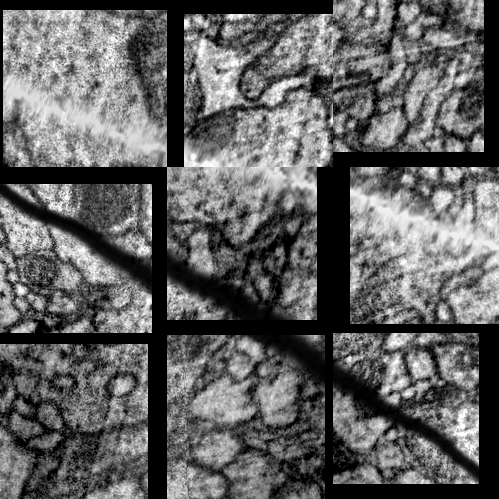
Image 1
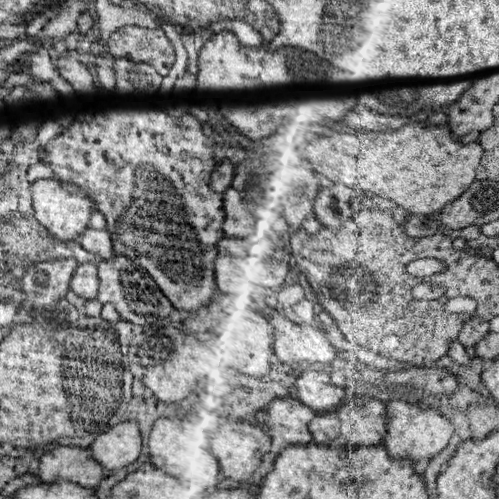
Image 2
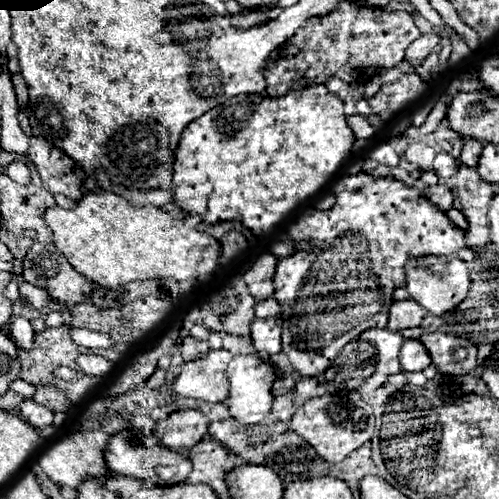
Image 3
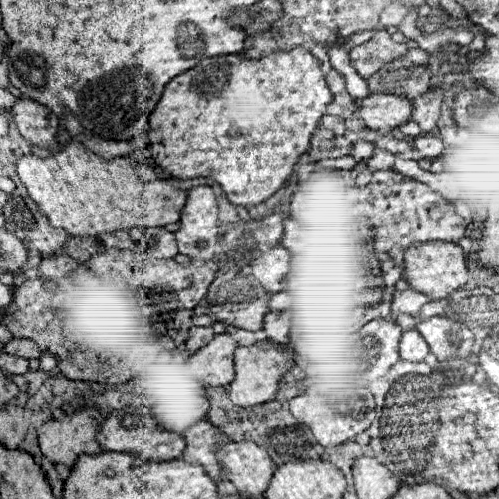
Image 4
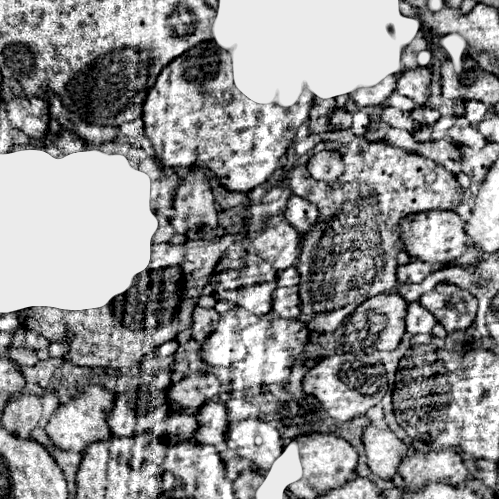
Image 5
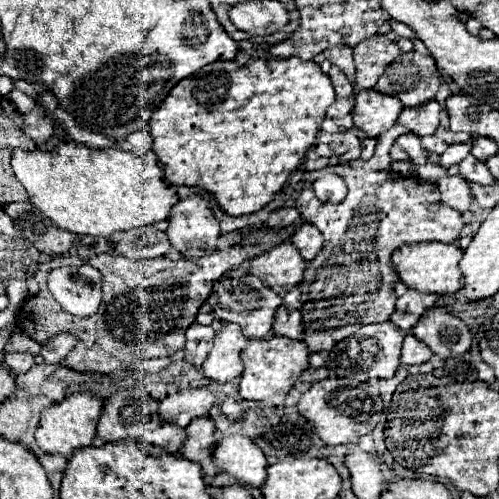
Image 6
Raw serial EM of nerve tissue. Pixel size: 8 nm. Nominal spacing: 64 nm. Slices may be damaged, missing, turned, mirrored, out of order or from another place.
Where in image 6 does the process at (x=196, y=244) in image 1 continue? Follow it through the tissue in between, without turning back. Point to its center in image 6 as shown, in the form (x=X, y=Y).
(x=192, y=229)

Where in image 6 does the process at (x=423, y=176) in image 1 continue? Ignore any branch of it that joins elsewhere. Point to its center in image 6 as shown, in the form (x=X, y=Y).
(x=433, y=144)

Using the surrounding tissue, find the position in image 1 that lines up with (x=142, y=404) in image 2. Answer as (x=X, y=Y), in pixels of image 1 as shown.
(x=389, y=450)

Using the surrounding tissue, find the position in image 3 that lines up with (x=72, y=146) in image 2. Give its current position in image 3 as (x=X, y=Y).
(x=428, y=224)

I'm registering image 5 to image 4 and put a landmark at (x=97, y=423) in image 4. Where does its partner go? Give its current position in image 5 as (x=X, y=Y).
(x=107, y=412)

